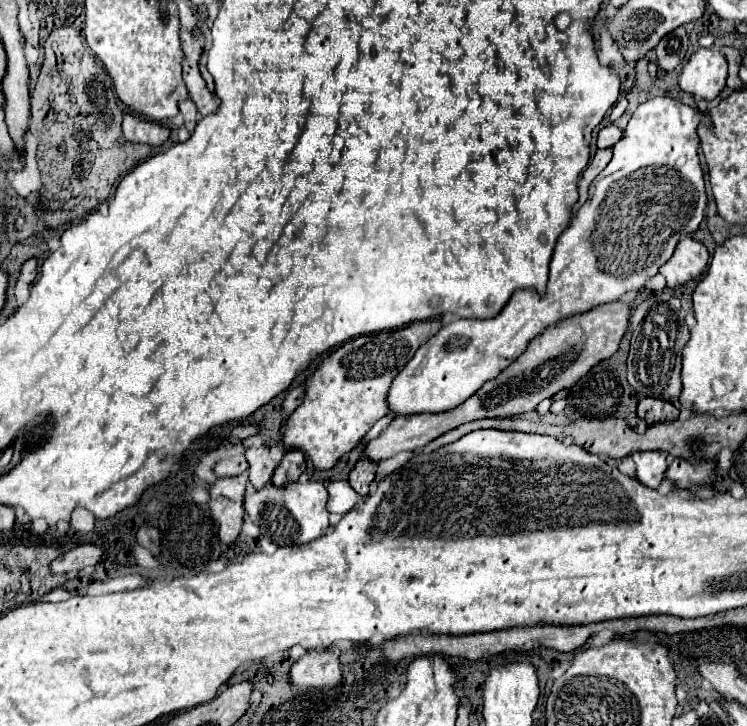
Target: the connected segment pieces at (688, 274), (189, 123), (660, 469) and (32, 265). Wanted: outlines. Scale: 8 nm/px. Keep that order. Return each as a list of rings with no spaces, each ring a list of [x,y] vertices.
[[[682,238],[680,246],[676,246],[676,254],[660,268],[660,274],[666,278],[668,286],[682,286],[694,278],[698,278],[708,264],[708,250],[702,242],[694,238]]]
[[[184,98],[184,100],[180,102],[180,112],[182,112],[182,116],[184,116],[184,126],[186,126],[190,132],[194,132],[194,126],[196,126],[198,120],[200,120],[200,114],[198,114],[194,102],[192,102],[190,98]]]
[[[648,450],[648,452],[632,454],[632,460],[636,462],[638,480],[648,488],[658,488],[668,468],[668,454],[658,450]]]
[[[34,258],[28,260],[28,262],[22,266],[20,280],[24,280],[24,282],[34,282],[34,278],[36,278],[36,274],[38,274],[38,268],[36,268],[36,266],[38,266],[38,264],[36,264]]]

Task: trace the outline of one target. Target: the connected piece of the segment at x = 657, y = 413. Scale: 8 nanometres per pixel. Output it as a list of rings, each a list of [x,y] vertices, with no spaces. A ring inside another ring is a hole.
[[[644,398],[638,402],[638,418],[642,418],[648,426],[658,422],[670,422],[678,418],[678,408],[674,408],[670,402]]]

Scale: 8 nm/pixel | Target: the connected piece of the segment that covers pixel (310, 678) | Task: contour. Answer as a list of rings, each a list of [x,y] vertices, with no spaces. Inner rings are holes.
[[[308,650],[300,660],[292,664],[290,680],[294,690],[310,688],[334,688],[340,684],[340,662],[334,650]]]

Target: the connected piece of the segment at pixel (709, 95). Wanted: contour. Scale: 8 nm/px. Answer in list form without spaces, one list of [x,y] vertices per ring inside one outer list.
[[[698,48],[678,76],[684,92],[702,100],[714,100],[726,88],[728,64],[726,58],[712,48]]]

